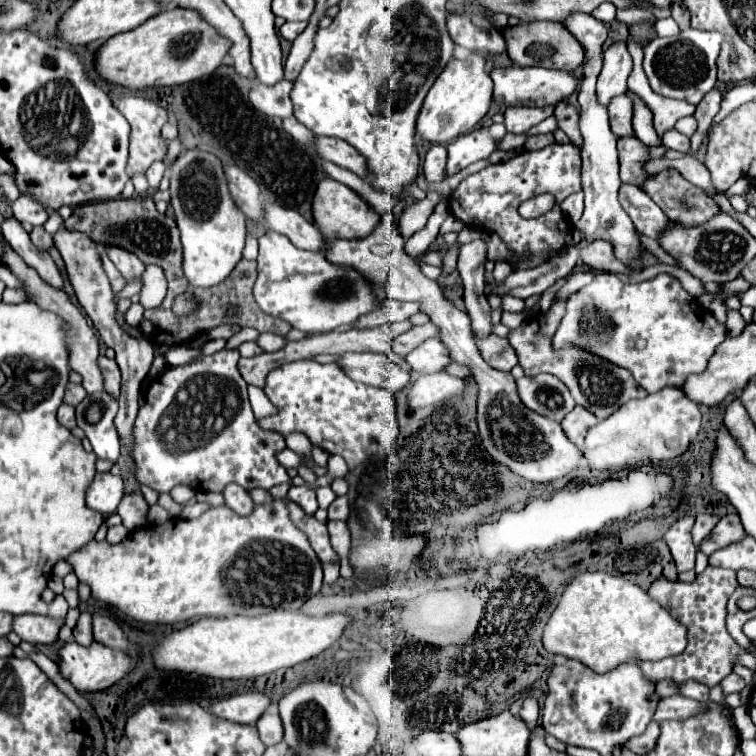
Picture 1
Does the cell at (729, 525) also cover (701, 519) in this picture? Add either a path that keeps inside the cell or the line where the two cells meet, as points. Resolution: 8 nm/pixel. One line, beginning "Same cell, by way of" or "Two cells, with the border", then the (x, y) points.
Two cells, with the border (698, 546), (702, 543), (702, 540), (704, 540), (704, 538), (707, 538), (709, 536), (709, 533), (716, 527), (716, 524), (718, 524), (721, 517)

